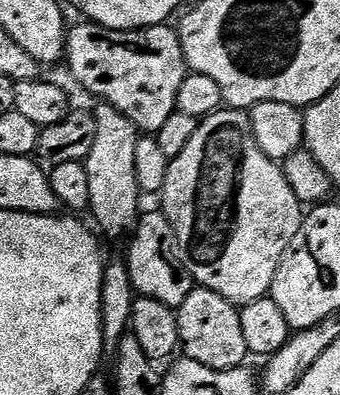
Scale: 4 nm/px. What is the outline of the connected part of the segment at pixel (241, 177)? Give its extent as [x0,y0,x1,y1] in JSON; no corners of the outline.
[159,107,303,307]

